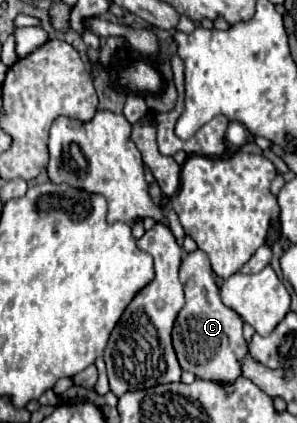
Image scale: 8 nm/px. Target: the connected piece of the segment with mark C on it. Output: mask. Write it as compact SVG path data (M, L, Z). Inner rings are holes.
M196 249L182 259L180 281L184 285L186 303L176 317L172 329L172 345L182 371L190 371L198 379L234 383L242 375L240 359L244 359L244 355L248 353L248 343L242 337L244 321L238 313L228 309L220 301L220 293L212 277L212 267L204 251Z

